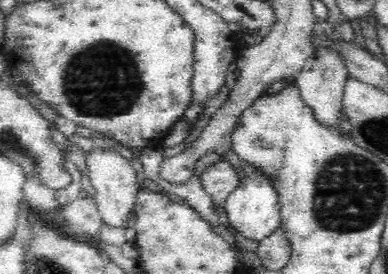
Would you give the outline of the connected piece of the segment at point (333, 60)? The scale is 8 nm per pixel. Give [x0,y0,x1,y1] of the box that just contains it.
[295,49,350,128]

